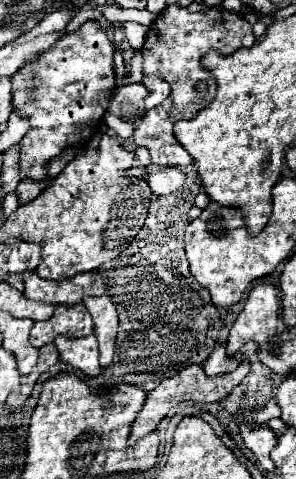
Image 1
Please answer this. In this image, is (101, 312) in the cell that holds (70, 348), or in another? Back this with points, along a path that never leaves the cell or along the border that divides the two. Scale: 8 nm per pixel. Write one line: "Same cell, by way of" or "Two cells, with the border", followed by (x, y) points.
Two cells, with the border (93, 332), (94, 335), (96, 335), (96, 339), (99, 345), (99, 362), (101, 363), (101, 366), (103, 368)

